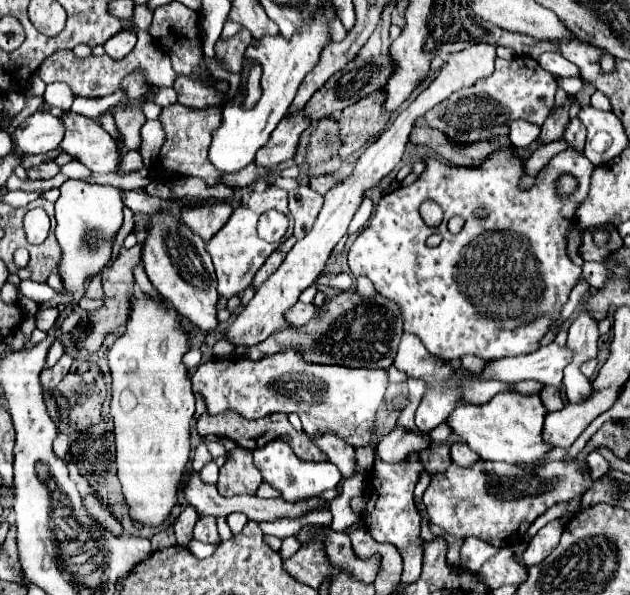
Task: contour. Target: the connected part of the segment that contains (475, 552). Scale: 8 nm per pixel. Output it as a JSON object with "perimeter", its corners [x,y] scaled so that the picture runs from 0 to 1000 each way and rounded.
{"perimeter":[[[740,903],[730,923],[730,936],[733,936],[733,956],[752,963],[756,953],[765,950],[765,943],[778,939],[787,929],[784,919],[775,919],[771,909],[762,909],[756,903]]]}

